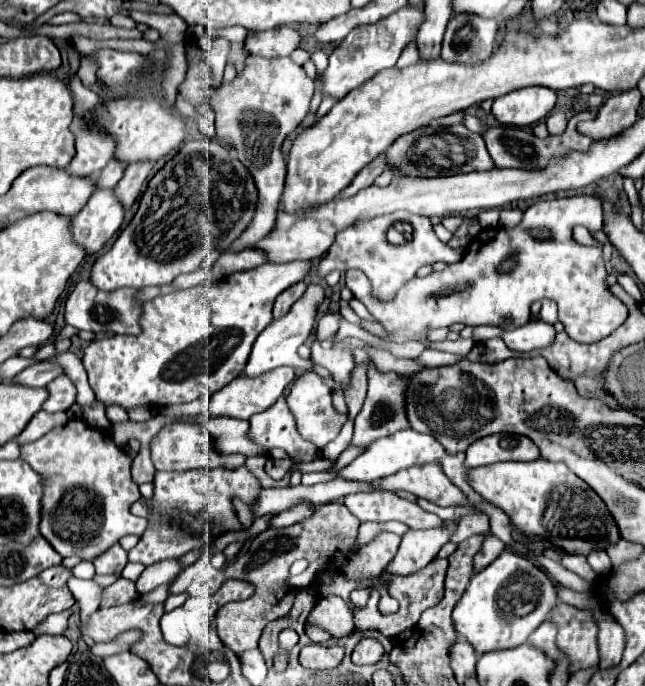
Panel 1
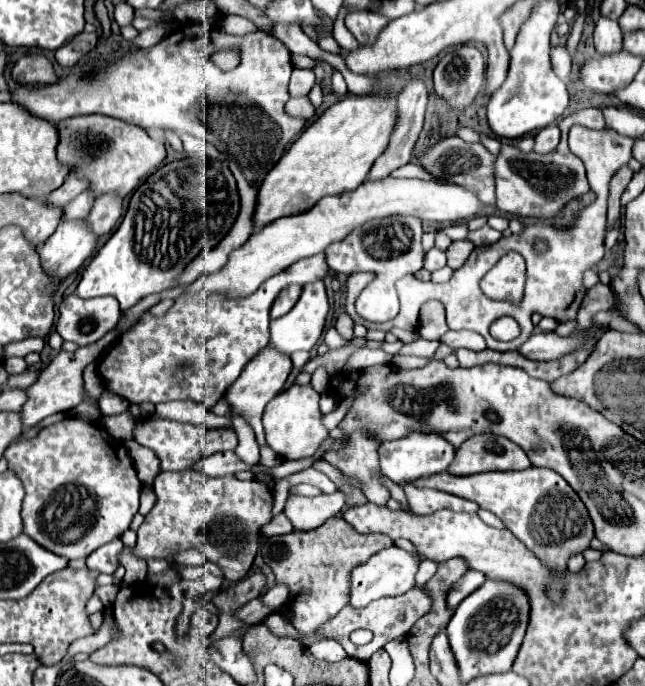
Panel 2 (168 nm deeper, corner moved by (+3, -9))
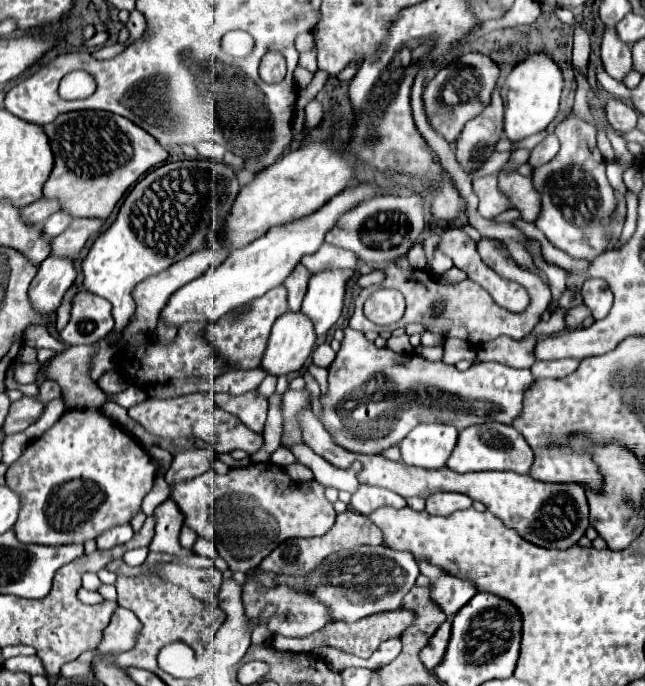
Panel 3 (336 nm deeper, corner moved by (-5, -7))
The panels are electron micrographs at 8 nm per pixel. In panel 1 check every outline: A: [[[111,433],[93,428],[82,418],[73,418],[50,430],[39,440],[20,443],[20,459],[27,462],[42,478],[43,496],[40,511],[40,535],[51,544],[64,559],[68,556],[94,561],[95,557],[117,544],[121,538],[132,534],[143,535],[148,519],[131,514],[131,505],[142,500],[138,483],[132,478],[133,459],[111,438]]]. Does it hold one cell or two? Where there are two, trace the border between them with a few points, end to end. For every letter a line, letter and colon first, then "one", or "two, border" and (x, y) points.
A: one

